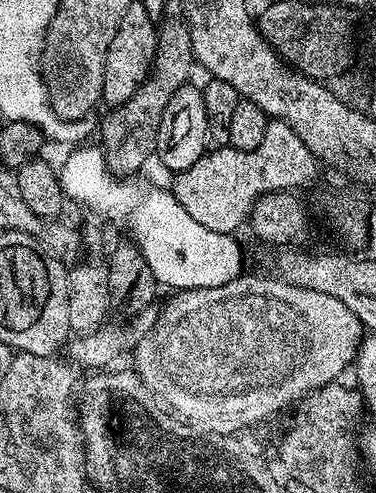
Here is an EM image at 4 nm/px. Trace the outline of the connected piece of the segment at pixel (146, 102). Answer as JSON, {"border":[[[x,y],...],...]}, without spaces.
{"border":[[[179,17],[176,19],[166,18],[159,27],[159,44],[157,45],[155,60],[151,66],[151,76],[143,82],[141,89],[137,89],[137,93],[133,93],[133,97],[129,97],[129,101],[125,101],[119,107],[112,107],[106,112],[108,115],[107,120],[103,123],[101,146],[103,155],[107,158],[107,167],[113,174],[120,177],[134,176],[146,165],[147,158],[152,158],[155,155],[157,133],[161,129],[161,117],[165,117],[165,109],[169,105],[173,93],[177,93],[177,89],[188,86],[190,79],[187,78],[191,75],[191,67],[194,68],[195,66],[191,31],[187,28],[186,22]]]}

